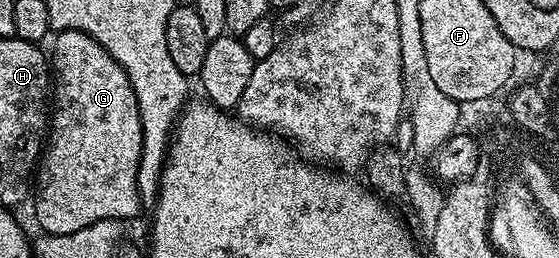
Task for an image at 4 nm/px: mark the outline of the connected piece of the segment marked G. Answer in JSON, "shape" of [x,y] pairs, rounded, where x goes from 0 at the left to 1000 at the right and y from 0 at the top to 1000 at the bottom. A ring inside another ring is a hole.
{"shape":[[[107,120],[89,155],[91,198],[88,182],[88,260],[95,279],[95,426],[88,446],[88,519],[81,539],[81,566],[73,589],[73,612],[66,632],[66,694],[70,678],[70,713],[61,713],[59,771],[63,756],[63,849],[70,860],[70,895],[88,911],[122,911],[134,903],[141,888],[152,888],[154,876],[166,872],[168,860],[188,857],[190,849],[209,849],[229,857],[252,806],[249,736],[245,733],[245,655],[252,624],[252,438],[245,422],[245,376],[238,360],[238,329],[231,329],[231,298],[209,236],[188,186],[166,143],[159,143],[148,120]]]}

